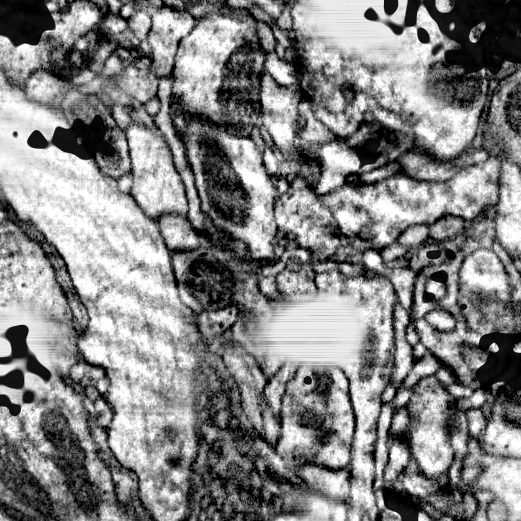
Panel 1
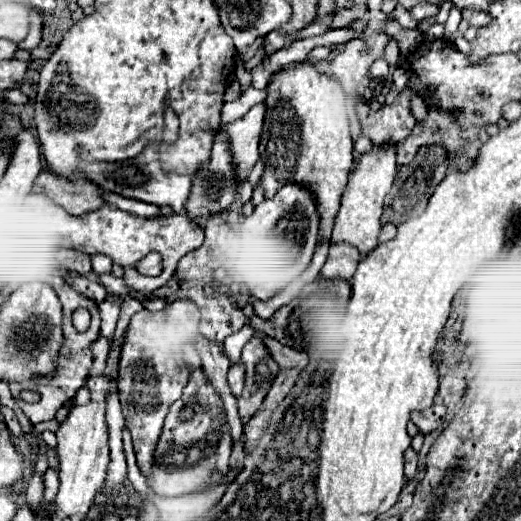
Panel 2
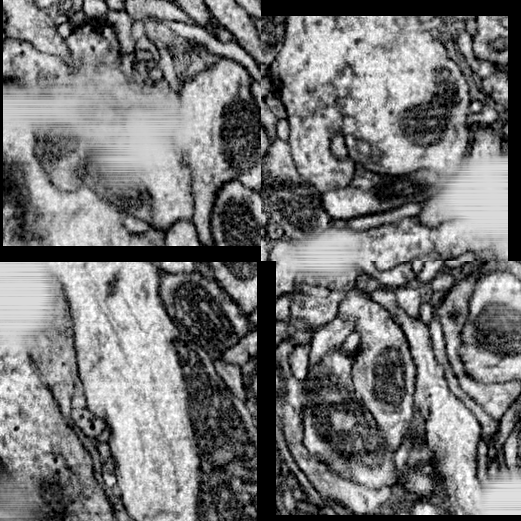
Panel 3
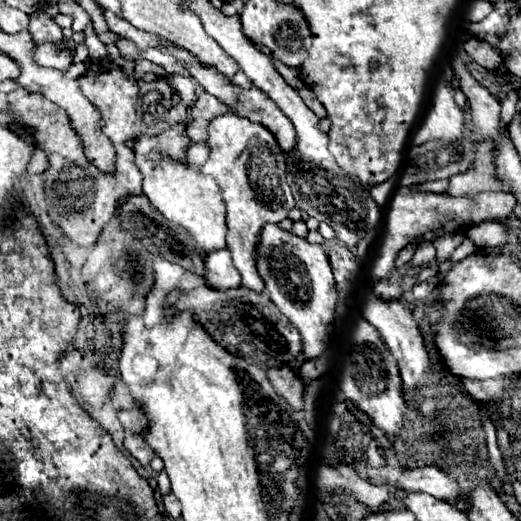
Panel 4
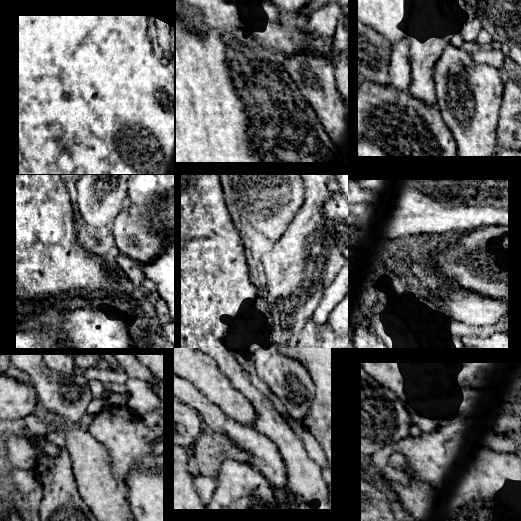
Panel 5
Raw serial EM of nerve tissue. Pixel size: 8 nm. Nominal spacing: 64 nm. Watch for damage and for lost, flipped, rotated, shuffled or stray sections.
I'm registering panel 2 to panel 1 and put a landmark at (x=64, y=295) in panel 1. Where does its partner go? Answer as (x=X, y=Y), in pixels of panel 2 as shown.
(x=451, y=337)

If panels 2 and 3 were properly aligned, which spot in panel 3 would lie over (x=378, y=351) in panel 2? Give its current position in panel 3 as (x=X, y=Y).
(x=138, y=352)

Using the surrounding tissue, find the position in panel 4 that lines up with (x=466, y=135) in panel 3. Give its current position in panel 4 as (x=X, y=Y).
(x=462, y=104)

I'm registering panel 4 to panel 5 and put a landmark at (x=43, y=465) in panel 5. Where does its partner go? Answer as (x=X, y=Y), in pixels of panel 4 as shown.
(x=42, y=130)

